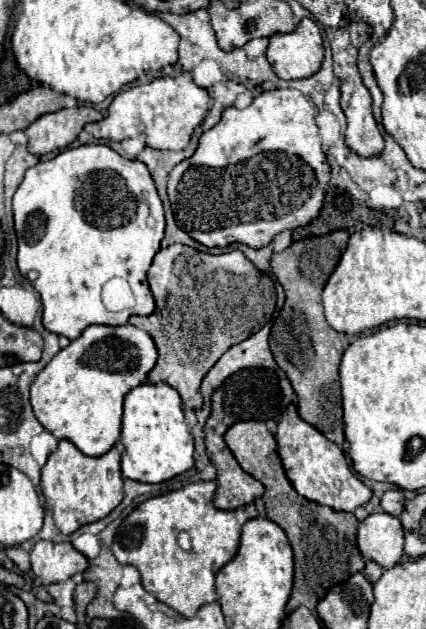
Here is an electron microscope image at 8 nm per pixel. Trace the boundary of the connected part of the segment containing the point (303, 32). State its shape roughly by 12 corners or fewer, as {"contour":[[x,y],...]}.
{"contour":[[303,18],[269,38],[267,60],[283,80],[319,72],[323,40]]}

